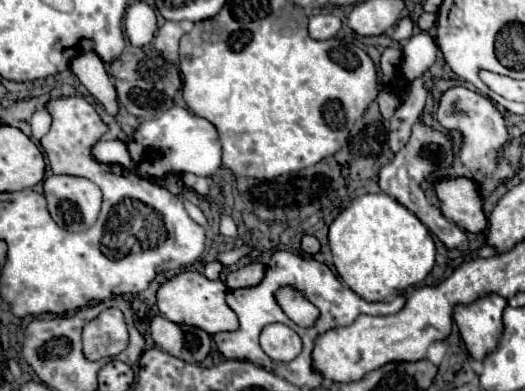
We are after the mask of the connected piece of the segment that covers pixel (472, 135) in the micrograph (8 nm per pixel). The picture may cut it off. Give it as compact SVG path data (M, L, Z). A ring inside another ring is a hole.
M455 85L455 87L447 89L447 91L441 95L435 115L437 115L437 121L441 123L441 127L443 127L445 131L451 131L451 129L453 129L451 125L453 125L453 121L455 121L455 131L459 131L459 135L461 135L459 159L461 159L463 163L471 161L471 159L477 157L477 155L489 153L489 149L493 149L493 147L501 147L501 145L509 139L507 127L505 127L505 119L503 119L503 115L499 113L497 103L493 103L489 97L479 95L477 91L471 91L471 89L463 87L463 85ZM453 101L459 101L461 109L465 109L467 113L465 113L465 115L449 115L449 113L453 113Z

